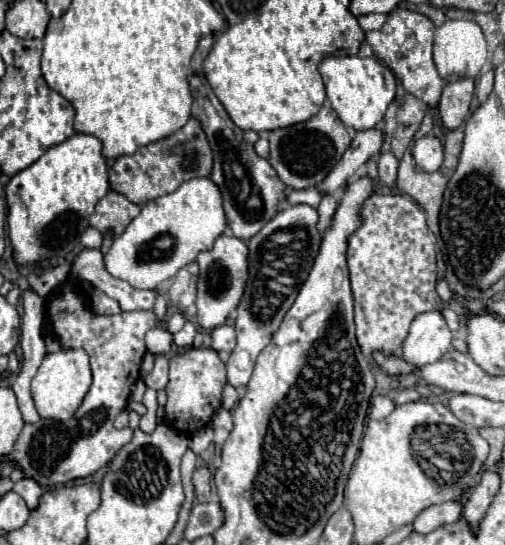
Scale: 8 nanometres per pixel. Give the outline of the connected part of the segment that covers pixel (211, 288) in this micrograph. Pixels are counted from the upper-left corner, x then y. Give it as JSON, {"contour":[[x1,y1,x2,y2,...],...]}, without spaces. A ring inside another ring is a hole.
{"contour":[[235,236,217,238,215,246,197,256,199,280,197,280,197,322,205,330,213,330,225,324,231,310,237,308,245,290,247,278,247,244]]}

